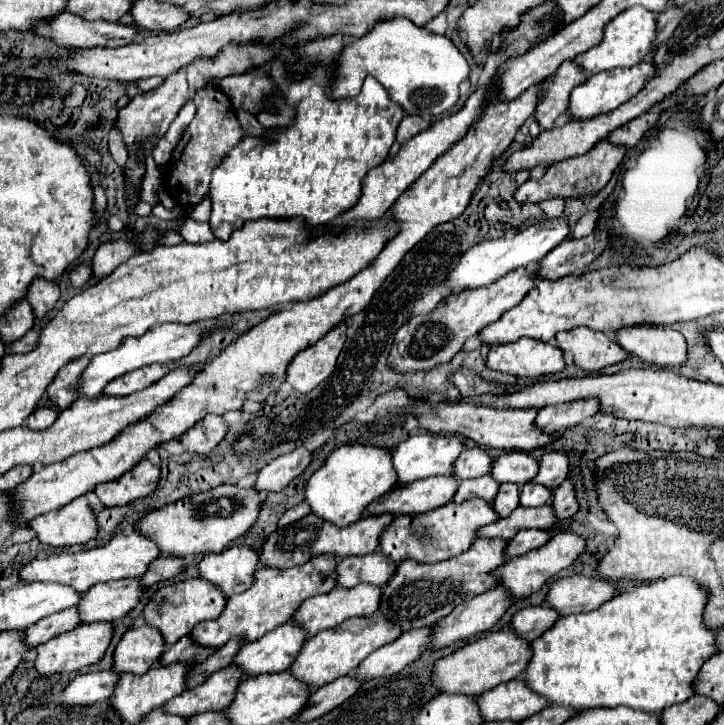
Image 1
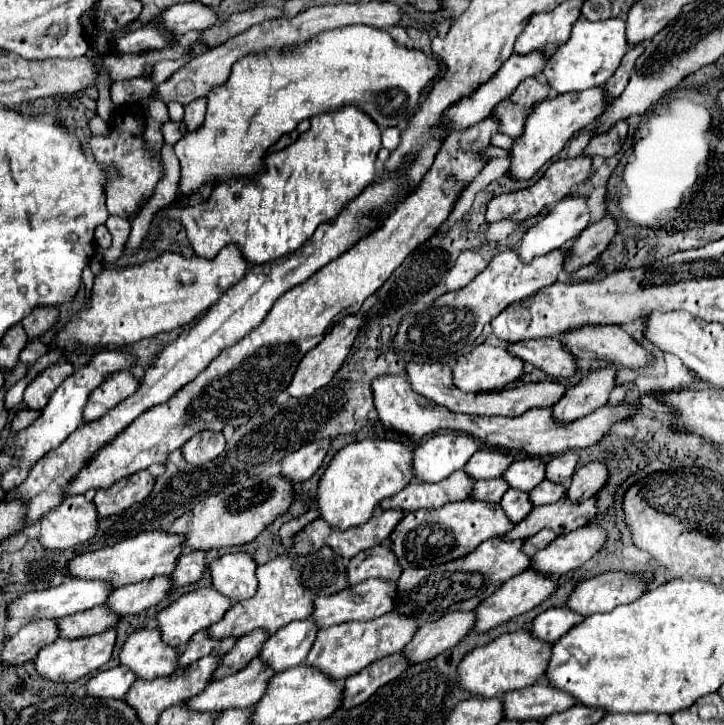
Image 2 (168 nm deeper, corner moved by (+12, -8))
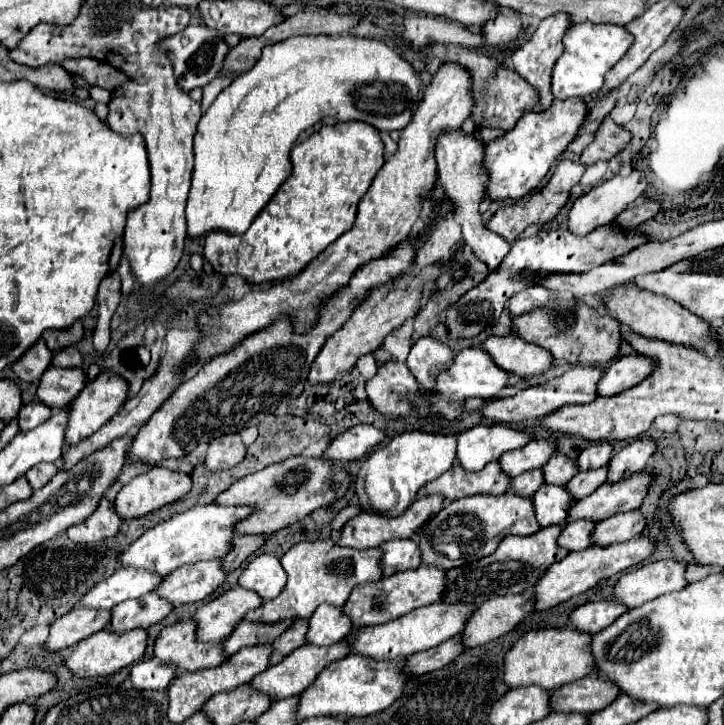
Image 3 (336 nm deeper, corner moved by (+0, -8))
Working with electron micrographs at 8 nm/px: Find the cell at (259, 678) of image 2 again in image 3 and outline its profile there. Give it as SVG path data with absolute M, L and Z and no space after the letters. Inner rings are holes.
M344 641L330 645L330 647L306 647L306 645L302 645L296 651L292 651L290 655L286 655L278 665L268 667L260 675L256 675L250 683L252 683L252 687L256 687L256 691L262 691L262 695L268 695L272 701L294 697L300 691L304 691L304 687L308 687L308 683L312 683L312 679L316 677L316 671L320 671L320 667L326 667L328 663L342 659L348 653L350 653L350 649Z

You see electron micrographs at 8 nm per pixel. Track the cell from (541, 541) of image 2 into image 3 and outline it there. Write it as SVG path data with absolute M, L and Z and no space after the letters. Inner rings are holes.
M568 523L564 525L558 545L568 549L568 551L580 551L590 547L590 533L592 533L594 523Z

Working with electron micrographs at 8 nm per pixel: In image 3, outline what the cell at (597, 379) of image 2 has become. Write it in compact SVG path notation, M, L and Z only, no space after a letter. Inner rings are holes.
M626 355L614 361L600 377L598 381L598 397L612 397L616 393L622 393L634 385L638 385L642 379L648 377L652 371L654 359L646 355Z

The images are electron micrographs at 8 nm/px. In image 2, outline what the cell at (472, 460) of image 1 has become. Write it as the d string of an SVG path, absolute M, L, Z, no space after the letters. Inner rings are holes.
M482 449L478 453L472 455L472 459L466 463L466 473L478 481L478 479L494 479L494 477L502 477L504 471L512 465L514 457L504 453L504 451L490 451L490 449Z

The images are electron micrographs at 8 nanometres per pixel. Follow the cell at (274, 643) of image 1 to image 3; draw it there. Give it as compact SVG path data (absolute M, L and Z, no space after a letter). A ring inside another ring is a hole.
M324 603L310 617L306 645L334 645L348 635L350 627L352 621L348 621L348 615L344 615L342 607Z

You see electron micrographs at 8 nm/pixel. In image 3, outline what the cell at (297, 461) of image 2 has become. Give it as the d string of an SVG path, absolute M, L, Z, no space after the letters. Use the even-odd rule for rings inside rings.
M356 425L346 429L342 435L332 439L328 449L322 453L322 459L332 463L346 463L368 453L376 443L384 439L384 431L374 425Z

